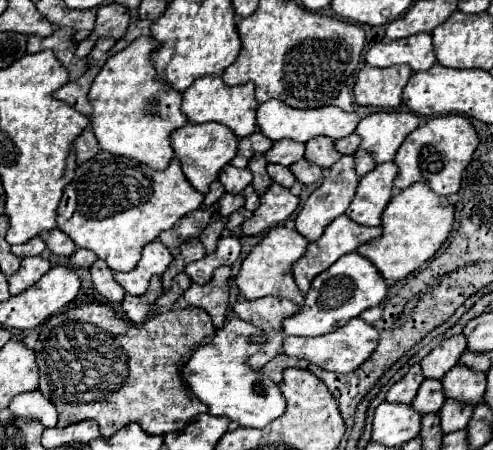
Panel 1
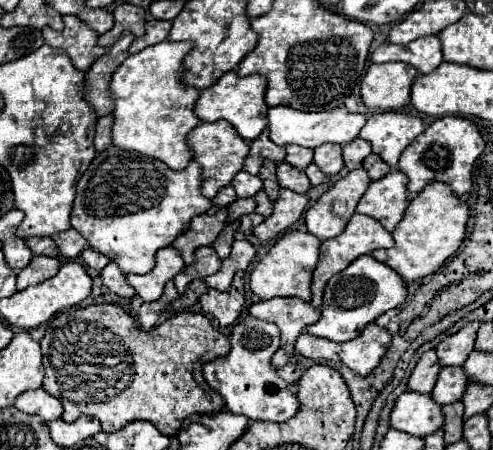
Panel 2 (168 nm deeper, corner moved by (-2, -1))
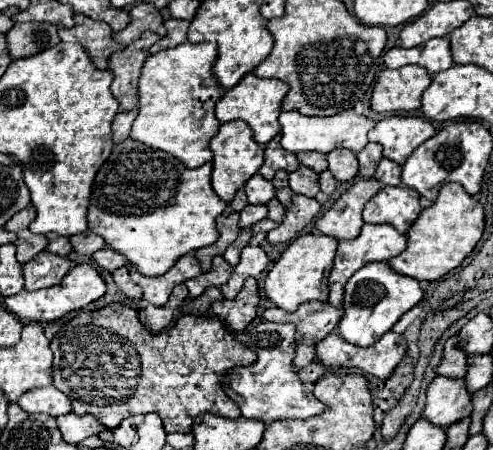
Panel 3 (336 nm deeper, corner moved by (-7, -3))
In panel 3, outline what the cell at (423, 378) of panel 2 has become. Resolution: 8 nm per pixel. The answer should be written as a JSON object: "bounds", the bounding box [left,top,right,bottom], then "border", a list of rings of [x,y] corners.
{"bounds":[437,335,467,377],"border":[[[457,335],[449,337],[445,343],[445,357],[441,361],[441,365],[437,367],[437,375],[445,375],[445,377],[465,377],[467,373],[467,353],[459,347],[457,343]]]}

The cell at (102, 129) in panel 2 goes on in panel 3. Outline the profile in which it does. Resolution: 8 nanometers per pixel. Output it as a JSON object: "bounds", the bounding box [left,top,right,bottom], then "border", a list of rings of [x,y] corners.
{"bounds":[113,109,137,143],"border":[[[131,109],[131,111],[119,113],[113,119],[113,143],[121,143],[121,141],[125,141],[129,137],[135,117],[137,117],[137,109]]]}

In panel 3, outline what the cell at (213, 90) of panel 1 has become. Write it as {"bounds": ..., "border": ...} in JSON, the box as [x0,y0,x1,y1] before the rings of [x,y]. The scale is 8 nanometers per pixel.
{"bounds":[215,73,289,145],"border":[[[253,73],[245,75],[233,89],[229,89],[223,99],[217,103],[215,107],[215,113],[217,113],[217,119],[221,123],[227,123],[227,121],[235,121],[235,119],[241,119],[245,123],[251,125],[253,129],[253,137],[255,141],[259,141],[261,145],[267,145],[279,131],[281,131],[281,125],[277,121],[279,113],[281,113],[281,101],[285,99],[289,87],[285,81],[277,81],[277,79],[261,79]]]}

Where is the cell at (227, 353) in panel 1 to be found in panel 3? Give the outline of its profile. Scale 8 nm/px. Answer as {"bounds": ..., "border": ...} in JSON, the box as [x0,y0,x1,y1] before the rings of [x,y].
{"bounds":[223,323,325,425],"border":[[[259,323],[251,329],[251,347],[255,345],[255,353],[259,355],[257,363],[251,367],[239,367],[225,375],[223,389],[227,389],[227,395],[233,397],[233,401],[239,405],[245,419],[257,419],[265,425],[277,421],[277,419],[309,419],[315,415],[321,415],[325,411],[325,405],[307,389],[303,389],[303,383],[297,375],[297,369],[293,365],[295,357],[295,327],[291,323]]]}

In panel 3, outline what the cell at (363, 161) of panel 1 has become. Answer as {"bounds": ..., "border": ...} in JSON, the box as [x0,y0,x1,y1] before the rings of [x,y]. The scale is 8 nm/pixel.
{"bounds":[375,159,401,185],"border":[[[383,159],[377,167],[375,179],[381,185],[399,185],[401,183],[401,165],[391,159]]]}

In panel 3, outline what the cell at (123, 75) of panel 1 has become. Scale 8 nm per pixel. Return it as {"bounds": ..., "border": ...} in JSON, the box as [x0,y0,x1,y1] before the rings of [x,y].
{"bounds":[131,41,223,167],"border":[[[185,41],[179,47],[159,51],[151,55],[143,65],[143,75],[139,79],[139,115],[131,129],[131,139],[145,143],[147,147],[155,147],[175,155],[187,167],[201,167],[203,163],[213,159],[213,151],[209,149],[211,137],[217,135],[221,123],[215,117],[215,103],[223,97],[223,87],[217,83],[213,75],[213,65],[217,59],[217,43],[189,43]]]}

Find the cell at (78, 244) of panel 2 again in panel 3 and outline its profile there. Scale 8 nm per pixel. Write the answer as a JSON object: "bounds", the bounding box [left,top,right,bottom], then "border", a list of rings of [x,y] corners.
{"bounds":[69,231,105,255],"border":[[[93,231],[79,233],[79,235],[71,237],[69,241],[71,241],[75,253],[79,253],[79,255],[93,255],[95,251],[105,247],[105,241],[97,233],[93,233]]]}

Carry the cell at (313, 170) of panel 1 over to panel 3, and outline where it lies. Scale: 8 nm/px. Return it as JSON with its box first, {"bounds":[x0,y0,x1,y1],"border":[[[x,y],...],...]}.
{"bounds":[319,171,337,195],"border":[[[323,171],[323,173],[319,175],[319,183],[321,183],[321,191],[323,191],[323,193],[333,195],[333,191],[335,191],[335,187],[337,187],[337,181],[335,181],[335,177],[333,177],[329,171]]]}

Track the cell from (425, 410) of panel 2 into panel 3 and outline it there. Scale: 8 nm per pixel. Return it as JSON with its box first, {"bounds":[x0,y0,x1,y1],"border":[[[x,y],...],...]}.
{"bounds":[423,375,471,427],"border":[[[437,375],[427,391],[427,407],[423,417],[439,427],[449,427],[463,417],[469,417],[471,393],[467,391],[465,379],[451,379]]]}

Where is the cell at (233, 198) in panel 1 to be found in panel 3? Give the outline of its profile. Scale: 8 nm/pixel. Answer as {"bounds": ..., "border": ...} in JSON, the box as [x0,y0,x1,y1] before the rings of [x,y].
{"bounds":[239,205,267,229],"border":[[[247,205],[241,211],[239,225],[241,225],[241,229],[245,229],[245,227],[251,227],[251,225],[255,225],[257,221],[261,221],[265,217],[267,217],[267,205]]]}

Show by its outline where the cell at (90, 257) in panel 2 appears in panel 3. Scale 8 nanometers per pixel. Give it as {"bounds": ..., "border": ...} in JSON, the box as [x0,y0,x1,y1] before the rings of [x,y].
{"bounds":[93,247,127,273],"border":[[[109,247],[97,251],[97,253],[93,255],[93,259],[97,261],[99,267],[103,267],[103,269],[107,269],[107,271],[111,271],[111,273],[113,273],[115,269],[127,265],[127,257],[121,255],[121,253],[117,253],[117,251],[113,251],[113,249],[109,249]]]}

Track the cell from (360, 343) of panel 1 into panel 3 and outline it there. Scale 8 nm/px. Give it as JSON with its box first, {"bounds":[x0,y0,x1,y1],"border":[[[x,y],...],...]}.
{"bounds":[317,331,407,379],"border":[[[387,331],[375,345],[363,349],[363,347],[357,347],[353,343],[347,343],[341,335],[337,333],[331,333],[327,335],[327,339],[323,339],[323,343],[319,343],[317,347],[317,357],[327,365],[327,367],[347,367],[347,369],[359,369],[359,371],[365,371],[365,373],[371,373],[379,379],[389,379],[391,373],[395,371],[395,367],[401,363],[401,359],[405,357],[407,353],[407,341],[403,335],[397,335],[395,331]]]}

